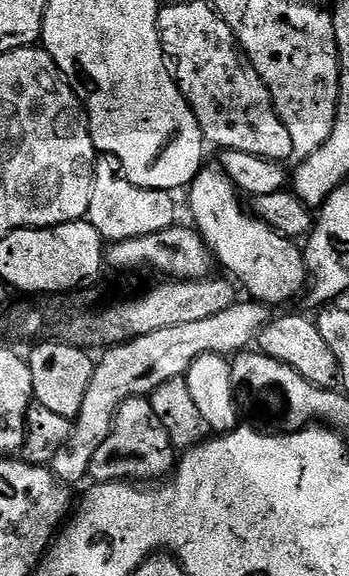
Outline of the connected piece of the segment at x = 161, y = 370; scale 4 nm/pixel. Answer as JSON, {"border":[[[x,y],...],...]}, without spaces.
{"border":[[[238,301],[231,309],[225,309],[223,313],[215,313],[215,317],[206,317],[204,321],[194,321],[192,325],[171,325],[171,329],[155,329],[155,333],[147,333],[138,339],[132,339],[130,343],[121,343],[117,347],[108,348],[102,359],[96,360],[91,377],[91,385],[87,385],[87,397],[83,397],[83,409],[79,409],[77,418],[73,420],[73,432],[63,449],[55,453],[51,464],[51,470],[62,483],[74,485],[82,478],[88,476],[91,457],[95,457],[99,445],[107,441],[109,428],[113,425],[113,417],[117,410],[134,397],[148,397],[153,394],[163,381],[180,379],[185,370],[190,367],[201,355],[224,355],[232,357],[254,346],[255,340],[261,334],[261,329],[275,318],[272,306],[256,301]]]}

